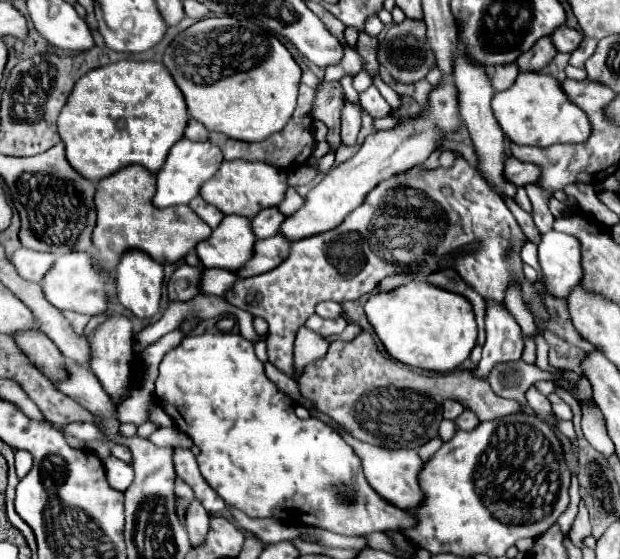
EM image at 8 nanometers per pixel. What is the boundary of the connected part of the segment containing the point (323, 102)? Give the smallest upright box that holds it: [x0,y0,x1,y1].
[312,82,344,154]

